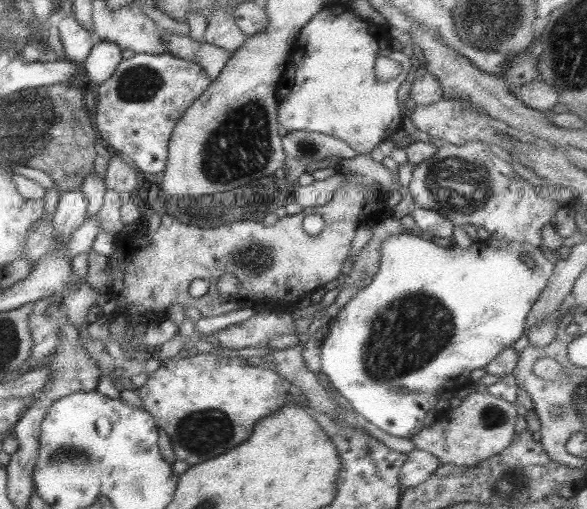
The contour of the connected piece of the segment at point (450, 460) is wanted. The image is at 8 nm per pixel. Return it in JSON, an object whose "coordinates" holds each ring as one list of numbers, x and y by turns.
{"coordinates":[[473,391,455,408,447,412,447,418,439,418,429,426,423,426,409,439,417,450,431,453,441,465,468,467,503,452,515,435,515,420,521,413,517,406,489,393]]}

